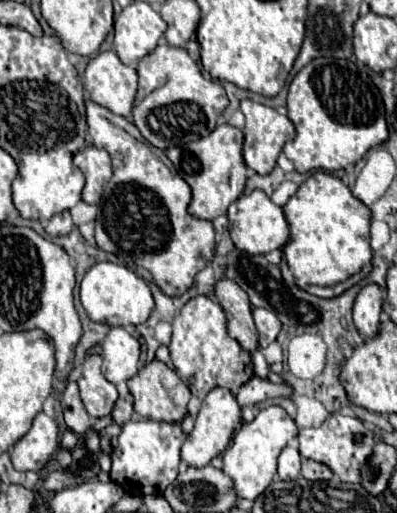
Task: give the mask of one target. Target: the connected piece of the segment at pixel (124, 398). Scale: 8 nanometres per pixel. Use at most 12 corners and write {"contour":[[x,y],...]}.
{"contour":[[119,383],[119,399],[111,413],[113,423],[125,425],[133,419],[133,397]]}

